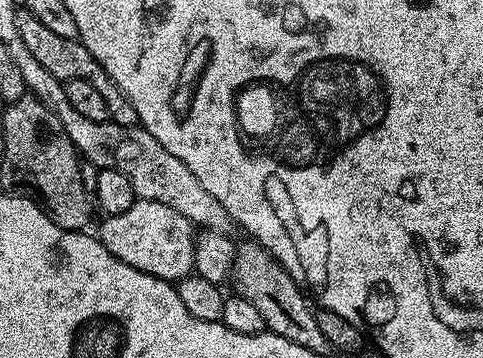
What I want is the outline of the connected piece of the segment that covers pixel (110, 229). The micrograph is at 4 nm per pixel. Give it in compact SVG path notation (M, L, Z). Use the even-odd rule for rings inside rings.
M138 199L131 209L127 209L127 213L105 215L102 220L99 230L102 245L107 253L131 265L131 269L139 269L144 275L170 281L183 279L193 271L195 227L187 221L187 217L183 217L183 213L175 213L175 209L159 205L159 201Z

